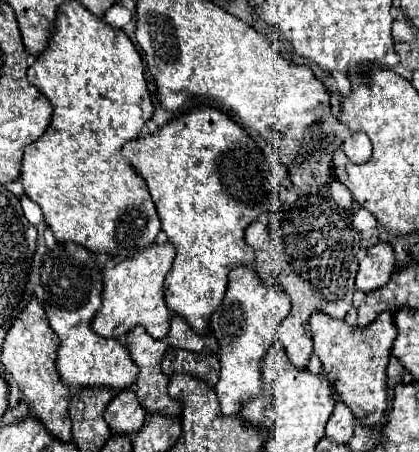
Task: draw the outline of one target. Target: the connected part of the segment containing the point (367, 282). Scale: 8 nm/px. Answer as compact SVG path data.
M379 242L373 248L365 250L359 262L357 288L363 292L371 292L387 284L387 280L393 274L393 262L395 254L387 242Z

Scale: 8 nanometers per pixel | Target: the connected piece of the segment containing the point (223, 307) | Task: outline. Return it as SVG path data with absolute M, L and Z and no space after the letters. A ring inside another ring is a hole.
M239 266L229 274L229 286L223 302L209 318L213 336L219 342L219 382L215 394L225 416L233 416L241 410L245 402L255 398L261 392L261 372L259 362L267 348L277 338L277 328L289 312L289 298L283 286L265 284L249 266Z

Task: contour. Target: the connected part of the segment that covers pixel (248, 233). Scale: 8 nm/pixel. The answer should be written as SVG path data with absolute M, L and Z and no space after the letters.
M259 220L251 226L247 226L245 230L245 242L249 246L253 246L253 250L265 250L265 246L269 244L269 232L267 232L267 226L261 224Z

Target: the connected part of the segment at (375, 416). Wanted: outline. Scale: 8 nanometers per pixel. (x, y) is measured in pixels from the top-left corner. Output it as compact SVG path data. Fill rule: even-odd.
M385 310L379 314L371 326L359 328L349 326L345 320L331 318L329 314L315 312L309 318L309 326L313 332L315 342L315 354L323 362L325 376L337 390L341 402L345 402L355 418L359 418L367 426L375 426L381 422L385 408L387 408L387 364L391 356L391 346L397 336L397 328L393 322L393 312Z

